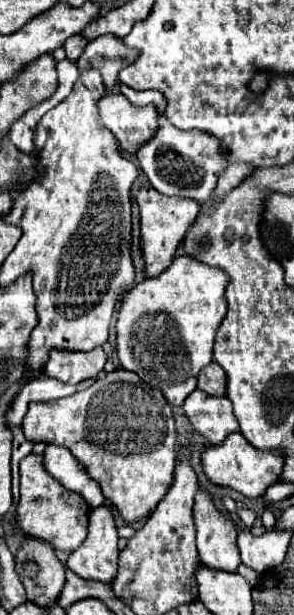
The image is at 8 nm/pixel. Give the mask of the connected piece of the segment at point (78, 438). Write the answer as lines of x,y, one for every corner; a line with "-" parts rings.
111,372
103,380
97,380
91,388
67,398
59,398
55,402
31,402
23,418
23,432
29,442
65,446
77,458
77,462
85,466
87,474
99,482
103,496
119,510
127,524
147,518
173,484
177,430
171,406
165,402
161,390
151,388
133,372

